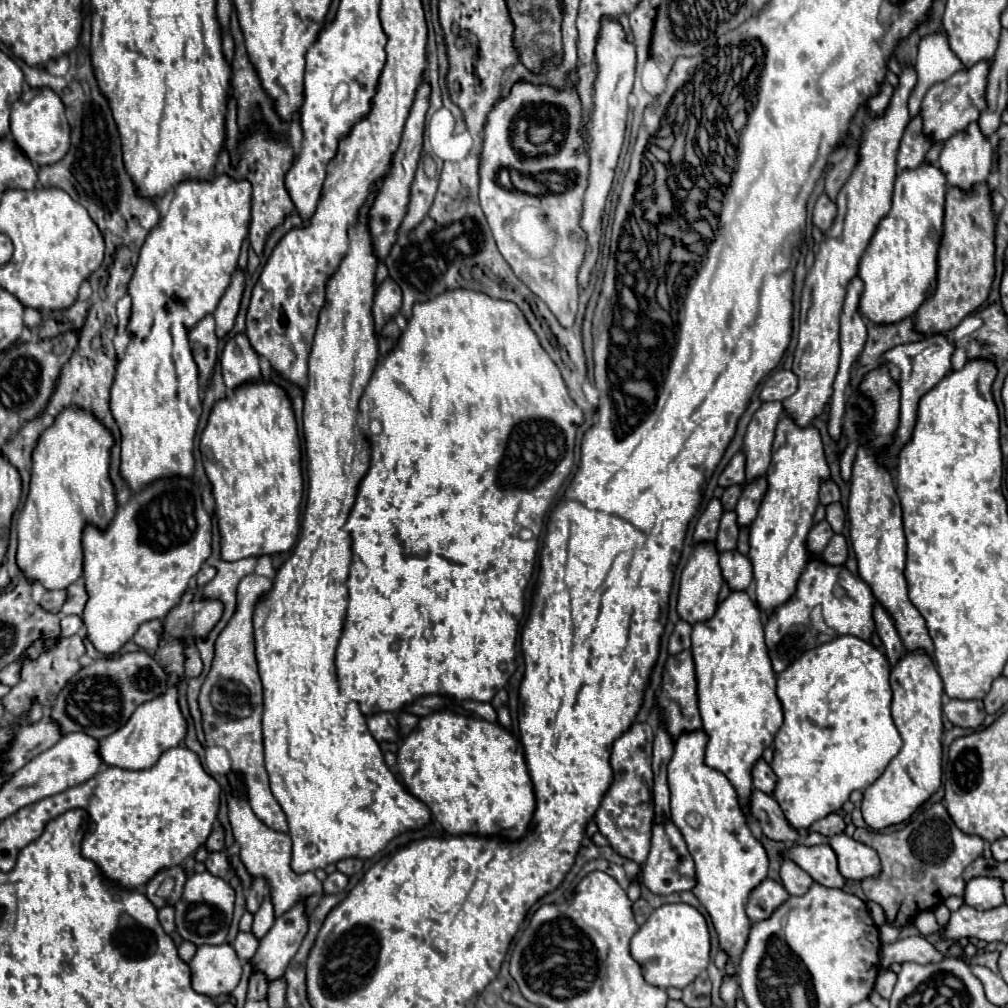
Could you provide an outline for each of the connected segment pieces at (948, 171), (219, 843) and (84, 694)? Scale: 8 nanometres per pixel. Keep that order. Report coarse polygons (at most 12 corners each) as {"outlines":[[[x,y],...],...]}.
{"outlines":[[[977,123],[953,135],[939,157],[947,185],[985,183],[993,147]],[[217,823],[205,847],[209,853],[223,851],[225,833]],[[149,653],[81,669],[53,701],[61,735],[103,739],[163,695]]]}

